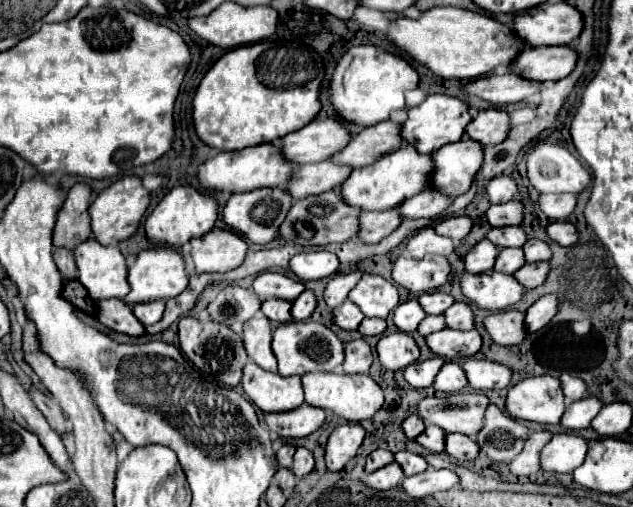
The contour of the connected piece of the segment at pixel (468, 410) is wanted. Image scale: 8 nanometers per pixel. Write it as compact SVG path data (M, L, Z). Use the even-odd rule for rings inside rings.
M456 393L442 397L426 397L416 405L416 413L424 423L434 423L446 433L462 433L474 437L484 423L488 397L478 393Z

